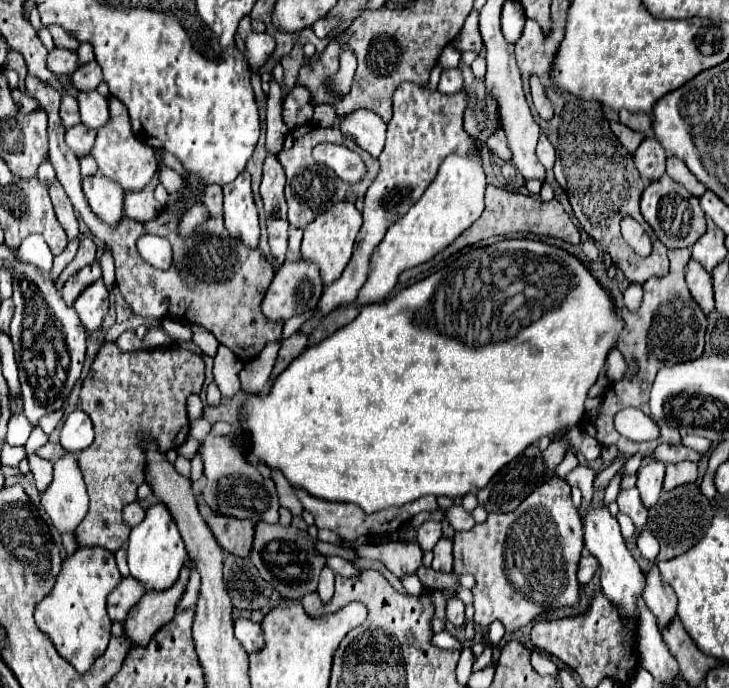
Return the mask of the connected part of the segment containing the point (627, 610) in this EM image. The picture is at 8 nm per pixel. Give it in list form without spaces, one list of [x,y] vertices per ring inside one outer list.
[[[589,507],[587,515],[583,519],[583,527],[585,527],[585,547],[601,563],[601,591],[617,607],[619,615],[623,617],[625,625],[629,627],[629,635],[633,639],[637,639],[637,629],[639,629],[639,619],[641,619],[637,599],[643,595],[645,573],[639,567],[639,563],[633,559],[633,555],[629,553],[625,539],[621,537],[617,519],[611,517],[611,513],[605,507],[597,507],[597,509]]]

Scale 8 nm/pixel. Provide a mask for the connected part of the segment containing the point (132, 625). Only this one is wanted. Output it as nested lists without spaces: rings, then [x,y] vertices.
[[[183,567],[175,587],[171,591],[145,591],[141,601],[129,611],[125,619],[125,635],[131,637],[133,645],[147,645],[159,627],[169,623],[177,611],[177,603],[183,597],[183,587],[187,587],[189,567]]]

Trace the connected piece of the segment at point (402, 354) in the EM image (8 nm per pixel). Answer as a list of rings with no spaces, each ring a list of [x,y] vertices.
[[[507,239],[487,247],[473,247],[441,271],[401,289],[389,301],[365,305],[349,325],[323,339],[319,345],[303,351],[275,379],[271,391],[265,397],[251,395],[243,405],[251,455],[249,459],[253,463],[263,461],[269,467],[281,469],[289,483],[307,489],[319,499],[357,503],[365,513],[411,503],[425,495],[463,497],[467,493],[477,493],[503,465],[521,455],[529,445],[537,443],[545,435],[553,437],[581,423],[585,415],[587,393],[603,373],[607,355],[615,347],[615,339],[619,337],[621,329],[623,317],[611,293],[599,283],[599,279],[587,269],[583,261],[565,249],[535,239]]]

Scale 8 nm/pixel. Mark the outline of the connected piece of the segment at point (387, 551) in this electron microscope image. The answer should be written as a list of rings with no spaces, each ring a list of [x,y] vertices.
[[[389,541],[389,543],[367,543],[367,547],[349,547],[361,557],[379,559],[397,577],[413,575],[421,565],[421,547],[415,541]]]

